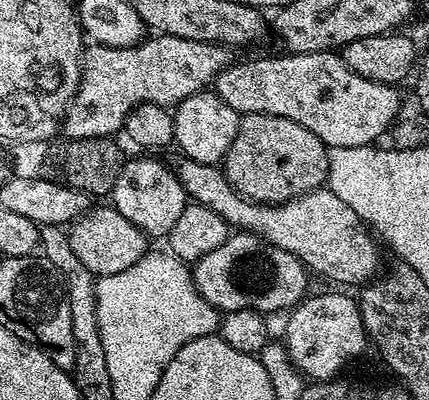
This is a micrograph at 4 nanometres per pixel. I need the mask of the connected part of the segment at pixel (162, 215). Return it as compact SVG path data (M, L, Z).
M140 154L137 160L129 159L118 174L118 182L114 182L110 204L118 210L118 214L122 214L122 218L134 222L134 226L138 226L138 230L142 230L145 236L164 238L170 230L174 230L174 222L178 222L190 198L184 192L175 171L156 159L160 158L152 154Z

